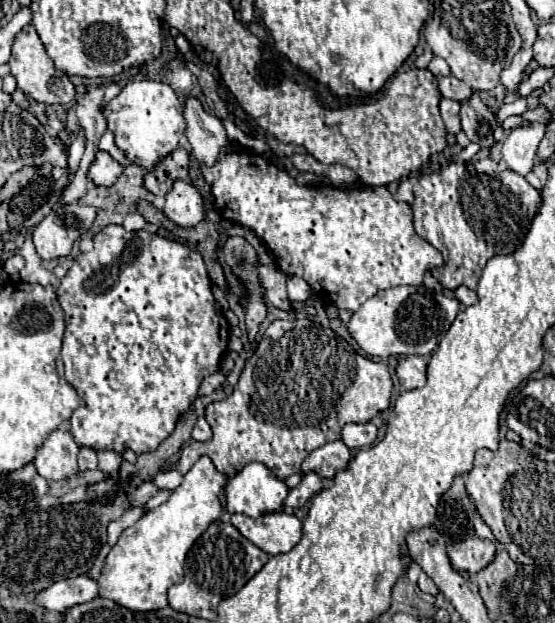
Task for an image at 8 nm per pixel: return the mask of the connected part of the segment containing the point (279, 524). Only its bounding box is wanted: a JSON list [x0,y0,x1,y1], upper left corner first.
[232,513,302,555]

